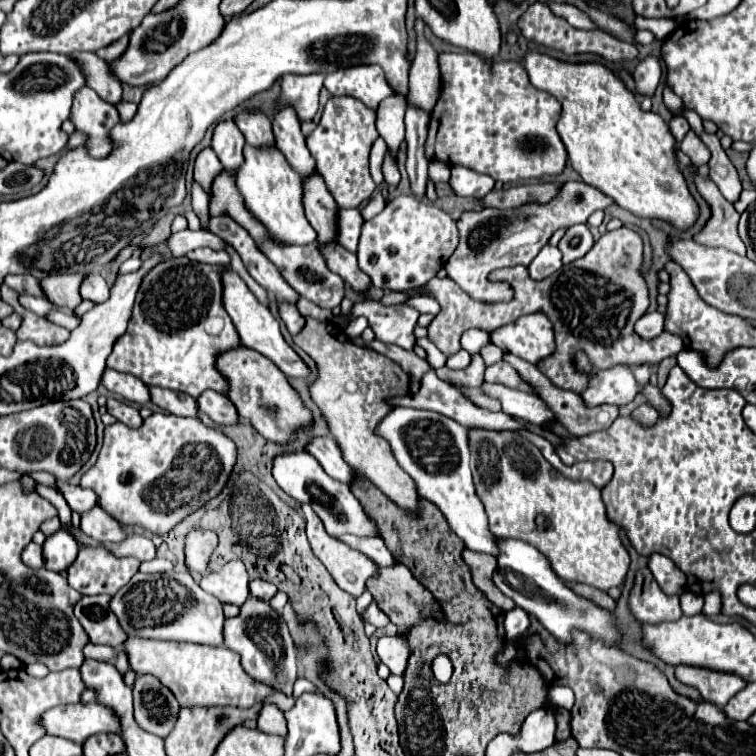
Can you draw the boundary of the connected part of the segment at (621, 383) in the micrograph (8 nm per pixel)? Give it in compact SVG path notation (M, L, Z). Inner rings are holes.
M585 353L575 355L575 367L583 371L589 377L589 385L585 391L581 391L581 399L585 407L597 407L597 405L627 405L635 399L637 393L645 393L649 385L641 387L629 365L617 365L613 369L593 369L589 357Z

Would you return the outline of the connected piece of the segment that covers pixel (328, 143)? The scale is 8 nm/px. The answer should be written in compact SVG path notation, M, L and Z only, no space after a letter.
M331 97L319 125L307 135L307 149L313 153L317 171L323 175L327 189L339 207L359 207L377 187L369 175L369 151L379 137L375 117L373 109L353 97Z

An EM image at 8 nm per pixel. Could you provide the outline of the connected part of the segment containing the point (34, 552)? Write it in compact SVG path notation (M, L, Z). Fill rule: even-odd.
M29 543L27 547L25 547L25 551L21 553L21 559L23 559L23 563L25 565L29 565L29 567L43 567L43 549L41 549L41 545L37 545L37 543Z

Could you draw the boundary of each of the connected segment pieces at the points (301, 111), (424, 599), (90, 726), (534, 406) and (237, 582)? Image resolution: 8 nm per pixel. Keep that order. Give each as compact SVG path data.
M323 73L313 75L285 75L281 79L281 99L277 101L275 109L281 109L287 103L293 103L301 121L313 119L317 113L319 91L323 87Z
M401 563L393 565L393 569L381 569L377 567L377 575L373 575L367 581L367 591L373 595L377 607L391 619L391 623L395 623L399 629L407 627L407 625L415 625L417 621L421 621L427 613L435 613L435 609L439 609L433 603L431 593L409 573L409 569Z
M99 703L53 707L41 715L41 725L45 725L47 735L75 743L85 743L85 739L95 733L119 733L119 719Z
M483 385L485 393L499 399L505 413L513 413L519 419L525 419L535 425L543 425L547 421L555 421L555 413L549 405L535 393L525 393L501 385Z
M231 561L219 571L205 575L199 585L221 603L231 603L237 607L241 607L249 597L249 575L241 561Z

